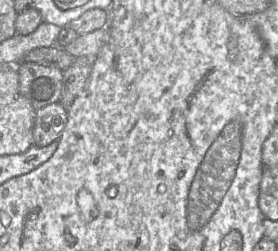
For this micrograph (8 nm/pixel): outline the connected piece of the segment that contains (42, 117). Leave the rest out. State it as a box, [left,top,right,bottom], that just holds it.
[33,101,68,147]

